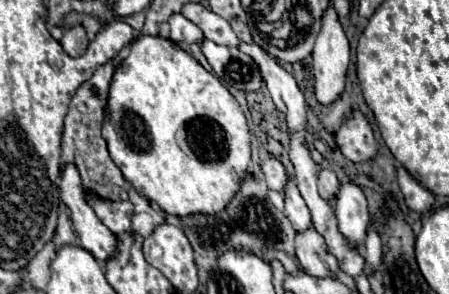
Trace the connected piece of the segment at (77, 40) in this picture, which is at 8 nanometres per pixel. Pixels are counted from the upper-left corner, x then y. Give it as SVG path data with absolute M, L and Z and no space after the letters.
M76 25L72 29L68 29L62 37L62 49L70 55L70 57L80 57L86 47L88 47L88 37L86 37L86 29L82 25Z

